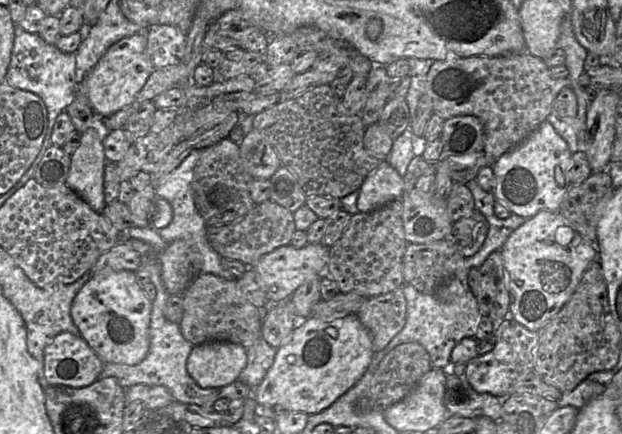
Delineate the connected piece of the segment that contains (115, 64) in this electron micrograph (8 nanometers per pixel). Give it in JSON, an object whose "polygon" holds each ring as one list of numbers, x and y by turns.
{"polygon":[[139,32,110,46,87,75,78,90,99,117,109,116,130,105,155,70,147,51,145,32]]}

